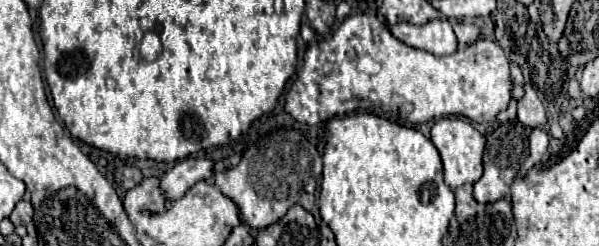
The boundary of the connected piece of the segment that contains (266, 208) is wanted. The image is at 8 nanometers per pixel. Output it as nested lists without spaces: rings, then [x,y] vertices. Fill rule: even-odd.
[[[279,130],[251,146],[243,154],[239,166],[217,174],[215,184],[227,198],[231,198],[239,206],[241,218],[245,218],[243,222],[251,228],[261,230],[283,218],[287,210],[299,202],[307,180],[319,176],[321,156],[315,146],[295,130]]]

